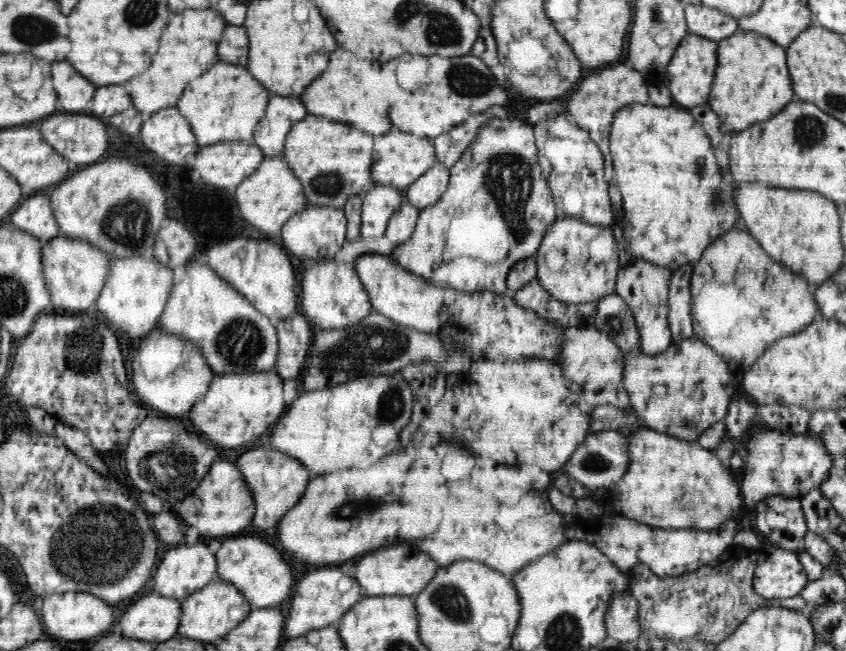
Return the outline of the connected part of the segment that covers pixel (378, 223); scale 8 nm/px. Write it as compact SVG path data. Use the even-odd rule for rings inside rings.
M375 185L375 188L370 190L363 199L361 208L361 236L364 236L364 238L380 238L380 236L384 236L390 217L394 214L394 211L401 207L405 200L404 190L392 185Z

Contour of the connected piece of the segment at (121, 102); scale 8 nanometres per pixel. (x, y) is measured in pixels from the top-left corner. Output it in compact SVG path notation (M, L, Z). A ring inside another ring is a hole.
M109 85L98 87L88 110L92 116L104 118L104 121L110 116L124 112L132 106L131 96L123 85Z

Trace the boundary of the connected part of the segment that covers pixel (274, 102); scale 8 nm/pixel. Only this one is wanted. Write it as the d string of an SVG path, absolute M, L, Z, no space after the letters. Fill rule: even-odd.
M271 95L265 115L256 125L253 140L264 157L282 155L288 132L307 115L301 97Z

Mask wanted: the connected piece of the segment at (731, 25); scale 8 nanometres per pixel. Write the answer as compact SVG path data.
M685 4L684 10L688 34L718 42L739 30L738 21L718 9L704 5Z

